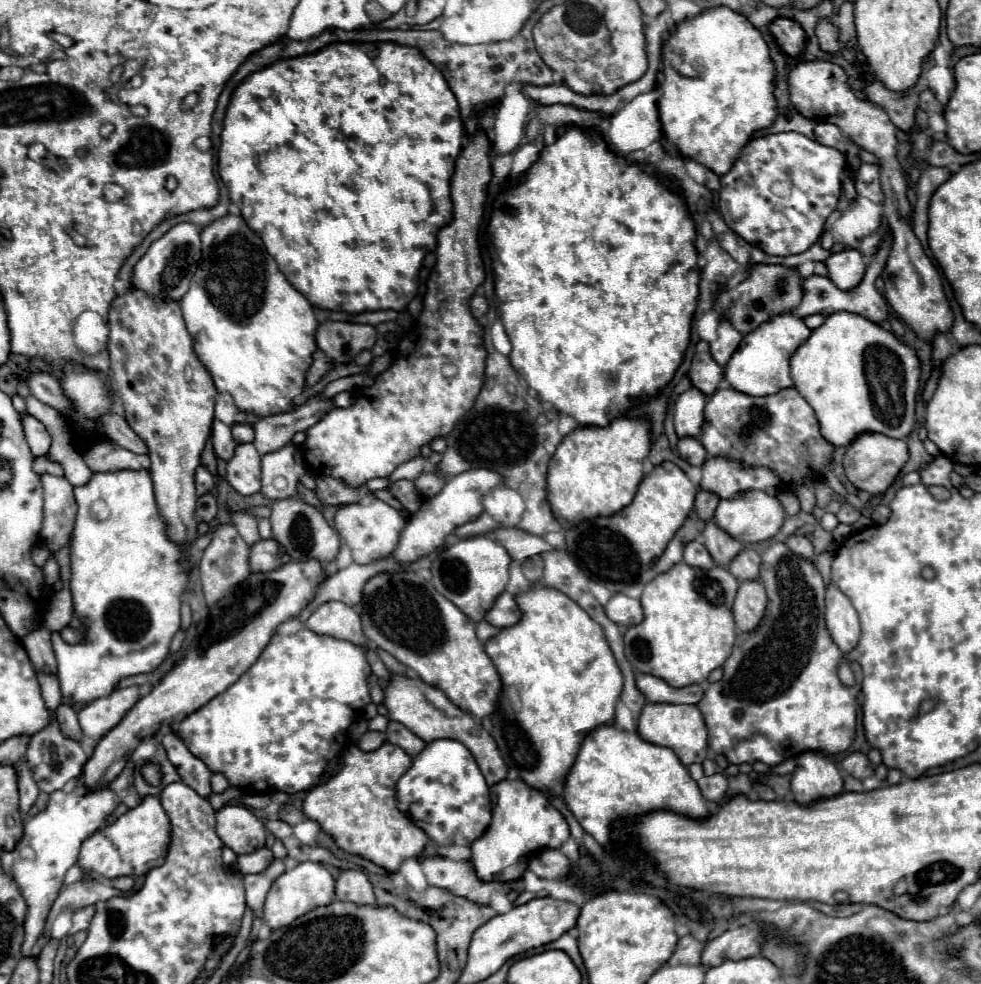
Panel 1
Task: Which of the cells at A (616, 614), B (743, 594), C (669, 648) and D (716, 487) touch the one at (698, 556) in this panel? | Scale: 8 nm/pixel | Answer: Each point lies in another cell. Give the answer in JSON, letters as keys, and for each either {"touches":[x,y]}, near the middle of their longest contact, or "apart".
{"A":"apart","B":"apart","C":{"touches":[697,567]},"D":"apart"}

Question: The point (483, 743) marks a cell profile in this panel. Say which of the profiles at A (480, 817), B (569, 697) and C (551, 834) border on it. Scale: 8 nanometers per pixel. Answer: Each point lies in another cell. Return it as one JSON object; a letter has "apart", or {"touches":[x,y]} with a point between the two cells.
{"A":{"touches":[468,751]},"B":{"touches":[499,750]},"C":{"touches":[498,782]}}

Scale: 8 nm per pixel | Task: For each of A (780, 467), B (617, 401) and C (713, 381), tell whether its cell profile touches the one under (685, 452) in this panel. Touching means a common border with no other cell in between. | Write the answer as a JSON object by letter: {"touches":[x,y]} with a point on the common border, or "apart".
{"A":{"touches":[703,446]},"B":"apart","C":"apart"}

